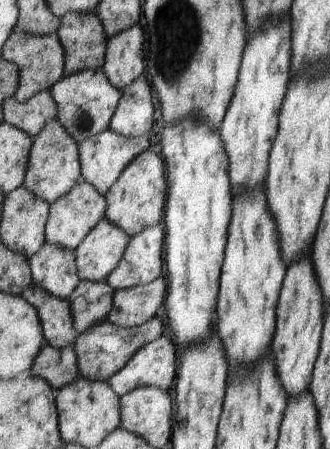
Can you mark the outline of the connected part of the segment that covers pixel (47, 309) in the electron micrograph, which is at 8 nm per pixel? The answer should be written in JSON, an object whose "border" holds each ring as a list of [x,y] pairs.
{"border":[[[34,282],[22,296],[39,313],[45,341],[48,344],[56,349],[75,347],[79,334],[75,328],[69,300],[47,294],[45,289],[39,288]]]}

